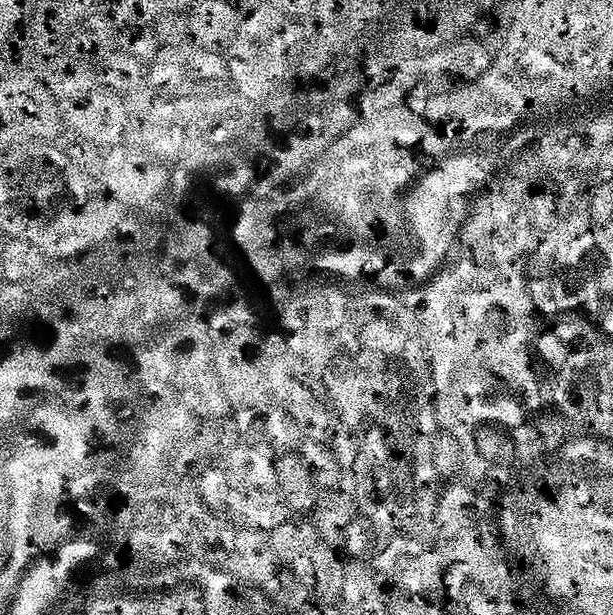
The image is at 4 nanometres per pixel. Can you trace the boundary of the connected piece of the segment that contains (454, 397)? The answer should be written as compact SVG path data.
M463 262L464 264L452 264L440 268L438 272L427 283L423 285L424 301L418 304L418 315L420 318L420 336L424 340L424 349L428 355L428 365L432 371L432 390L436 402L436 423L439 431L450 432L453 434L475 433L477 429L485 426L499 426L504 430L511 430L532 419L541 411L540 408L550 400L552 391L552 382L556 379L556 372L566 362L570 348L564 344L558 337L552 335L551 331L542 329L542 320L536 311L534 302L528 293L528 282L523 271L519 272L516 266L501 266L495 268L489 264L474 264Z

